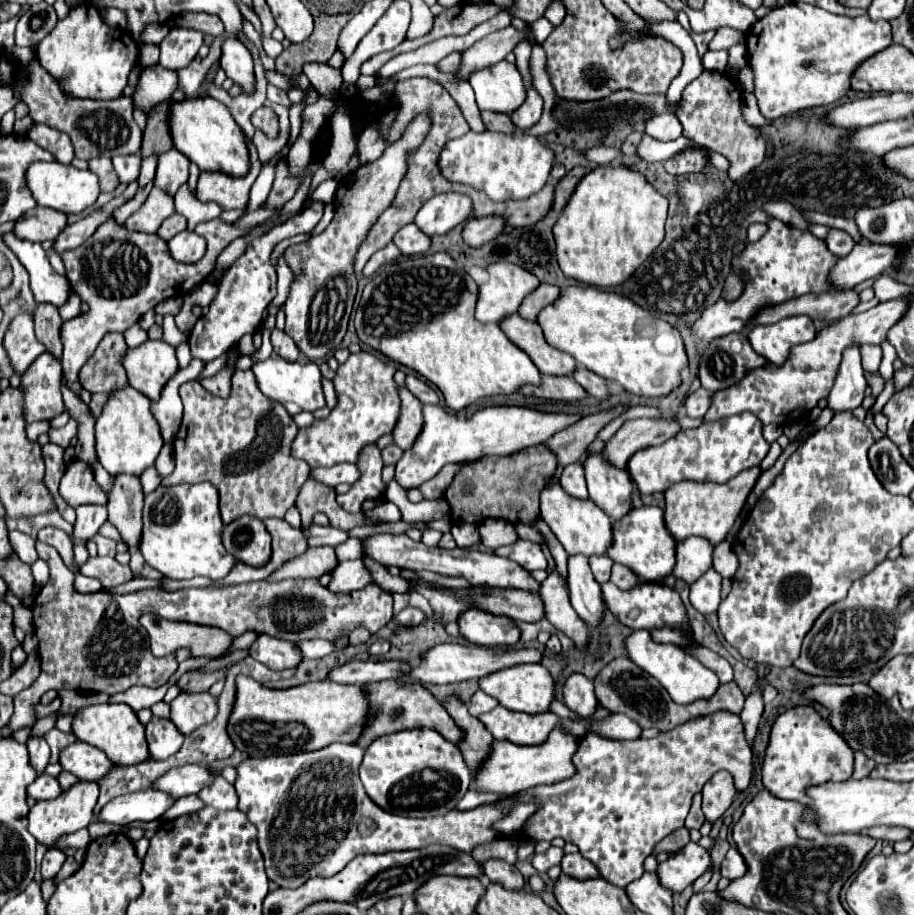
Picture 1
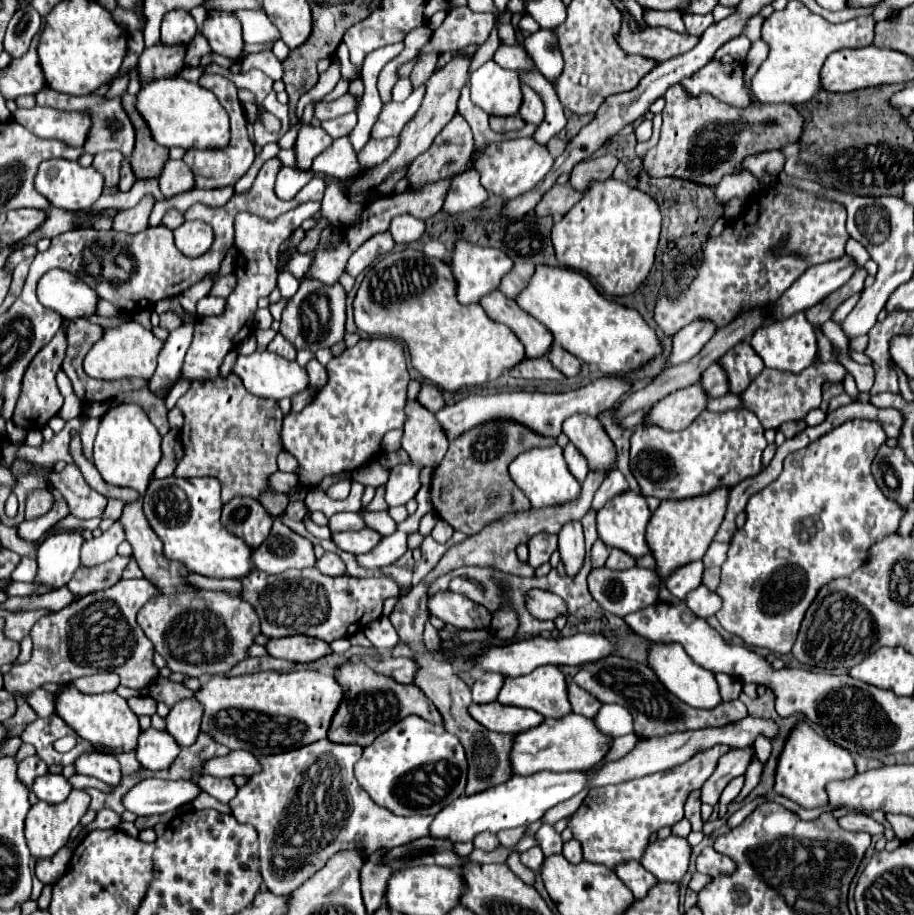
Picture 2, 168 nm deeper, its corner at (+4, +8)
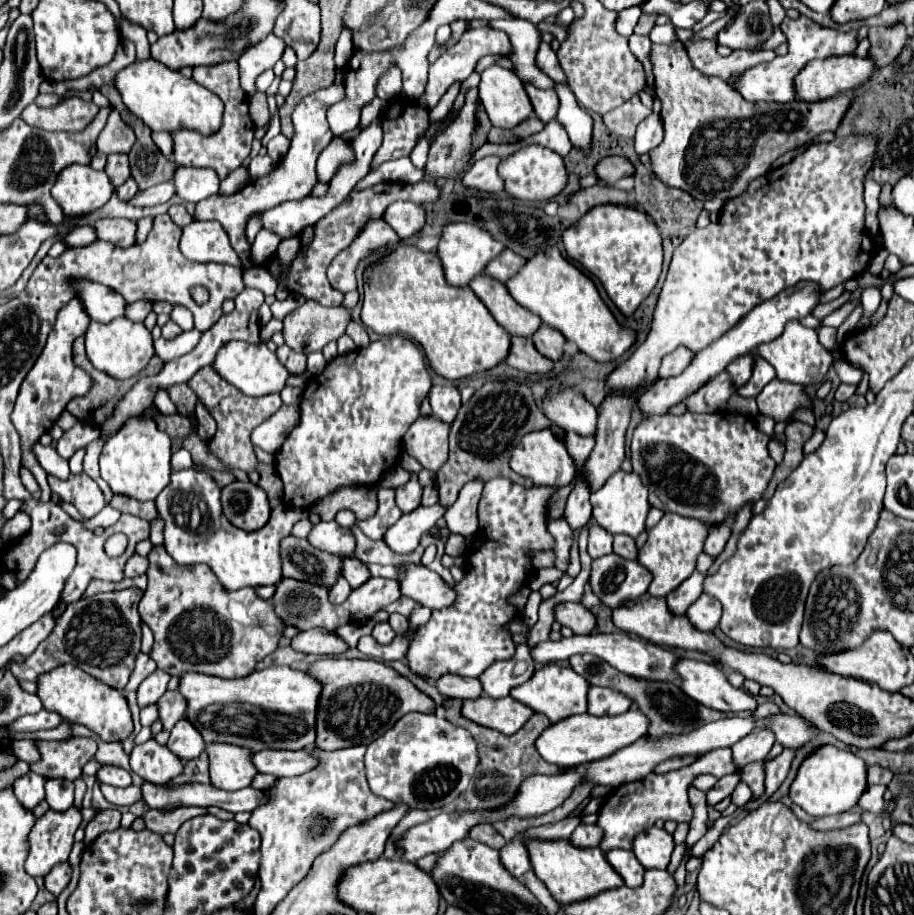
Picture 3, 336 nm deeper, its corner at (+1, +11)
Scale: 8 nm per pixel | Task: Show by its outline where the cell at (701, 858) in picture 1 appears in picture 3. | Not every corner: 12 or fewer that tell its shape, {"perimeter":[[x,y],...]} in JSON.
{"perimeter":[[657,826],[639,832],[633,852],[643,868],[665,870],[673,836]]}

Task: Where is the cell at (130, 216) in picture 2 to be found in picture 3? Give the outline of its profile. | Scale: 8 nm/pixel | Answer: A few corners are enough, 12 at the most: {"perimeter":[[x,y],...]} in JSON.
{"perimeter":[[123,218],[97,220],[99,240],[119,248],[135,244],[137,224]]}

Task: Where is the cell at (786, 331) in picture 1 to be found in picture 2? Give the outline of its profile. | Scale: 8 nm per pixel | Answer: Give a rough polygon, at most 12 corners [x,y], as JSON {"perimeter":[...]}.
{"perimeter":[[804,313],[770,321],[750,345],[770,369],[800,373],[816,357]]}

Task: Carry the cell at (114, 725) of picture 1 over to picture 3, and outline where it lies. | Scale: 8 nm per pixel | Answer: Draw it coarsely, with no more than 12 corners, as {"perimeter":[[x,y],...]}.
{"perimeter":[[73,664],[43,674],[45,710],[105,742],[133,732],[123,692]]}

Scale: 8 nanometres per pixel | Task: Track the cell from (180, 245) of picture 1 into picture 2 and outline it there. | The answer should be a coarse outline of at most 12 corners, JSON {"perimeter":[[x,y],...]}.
{"perimeter":[[186,221],[174,229],[174,243],[186,257],[212,245],[212,227]]}

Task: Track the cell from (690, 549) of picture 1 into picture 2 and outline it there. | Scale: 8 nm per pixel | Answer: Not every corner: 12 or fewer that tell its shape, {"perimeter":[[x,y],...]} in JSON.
{"perimeter":[[702,561],[668,575],[666,587],[684,599],[702,583]]}

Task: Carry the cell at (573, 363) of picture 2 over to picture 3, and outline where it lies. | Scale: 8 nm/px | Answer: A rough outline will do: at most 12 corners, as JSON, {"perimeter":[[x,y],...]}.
{"perimeter":[[541,324],[531,336],[535,348],[549,360],[563,356],[565,338]]}

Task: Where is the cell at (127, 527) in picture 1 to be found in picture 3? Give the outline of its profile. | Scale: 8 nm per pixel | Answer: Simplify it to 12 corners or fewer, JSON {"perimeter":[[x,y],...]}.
{"perimeter":[[149,554],[139,616],[171,676],[251,674],[285,624],[207,564]]}

